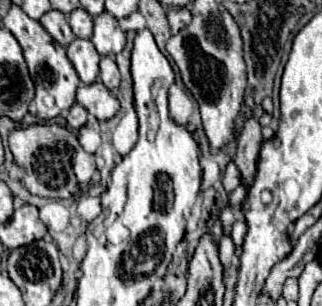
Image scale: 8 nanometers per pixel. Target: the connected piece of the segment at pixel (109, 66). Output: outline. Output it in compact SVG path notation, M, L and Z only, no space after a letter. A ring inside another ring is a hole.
M102 57L100 59L100 81L110 91L118 89L118 85L120 85L120 73L118 73L118 67L116 67L114 57Z

